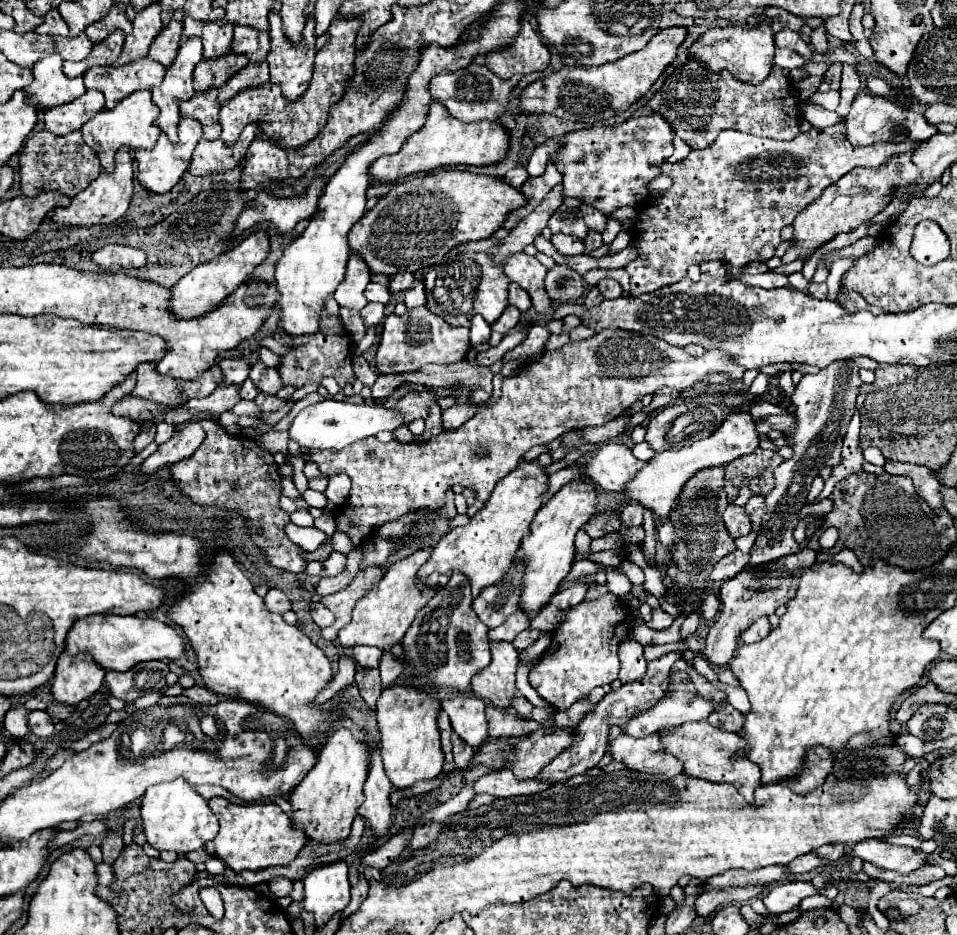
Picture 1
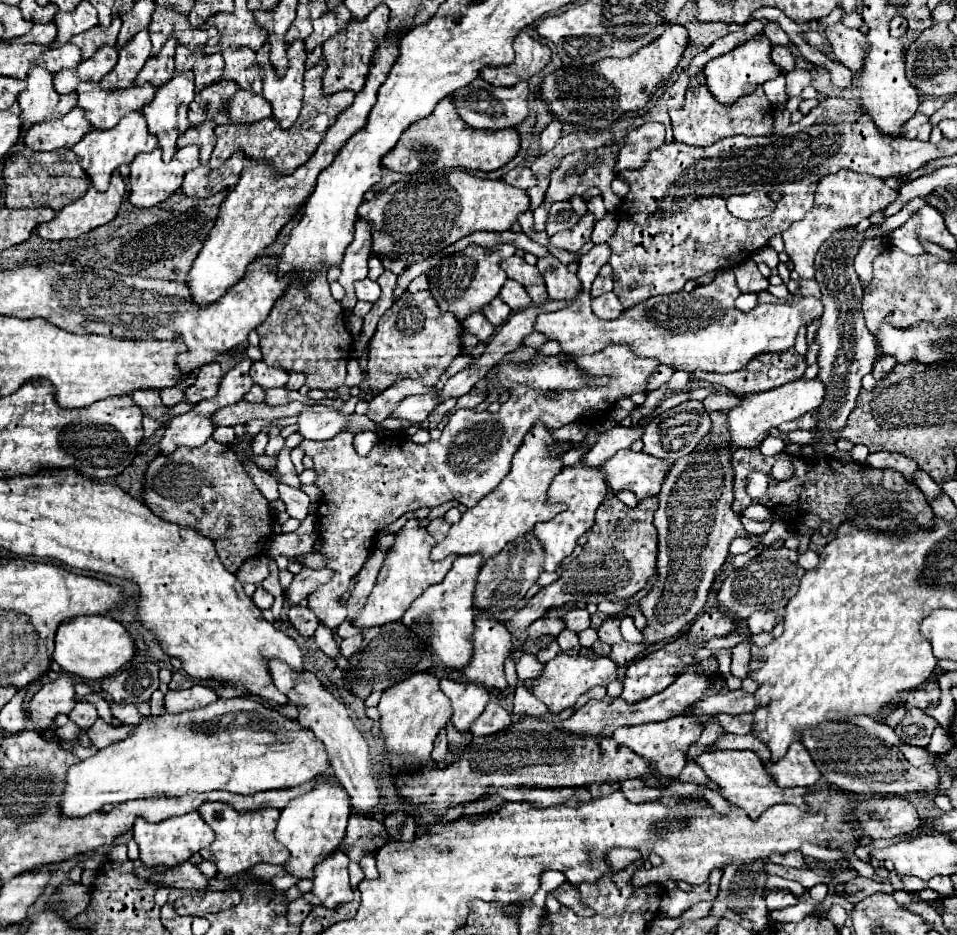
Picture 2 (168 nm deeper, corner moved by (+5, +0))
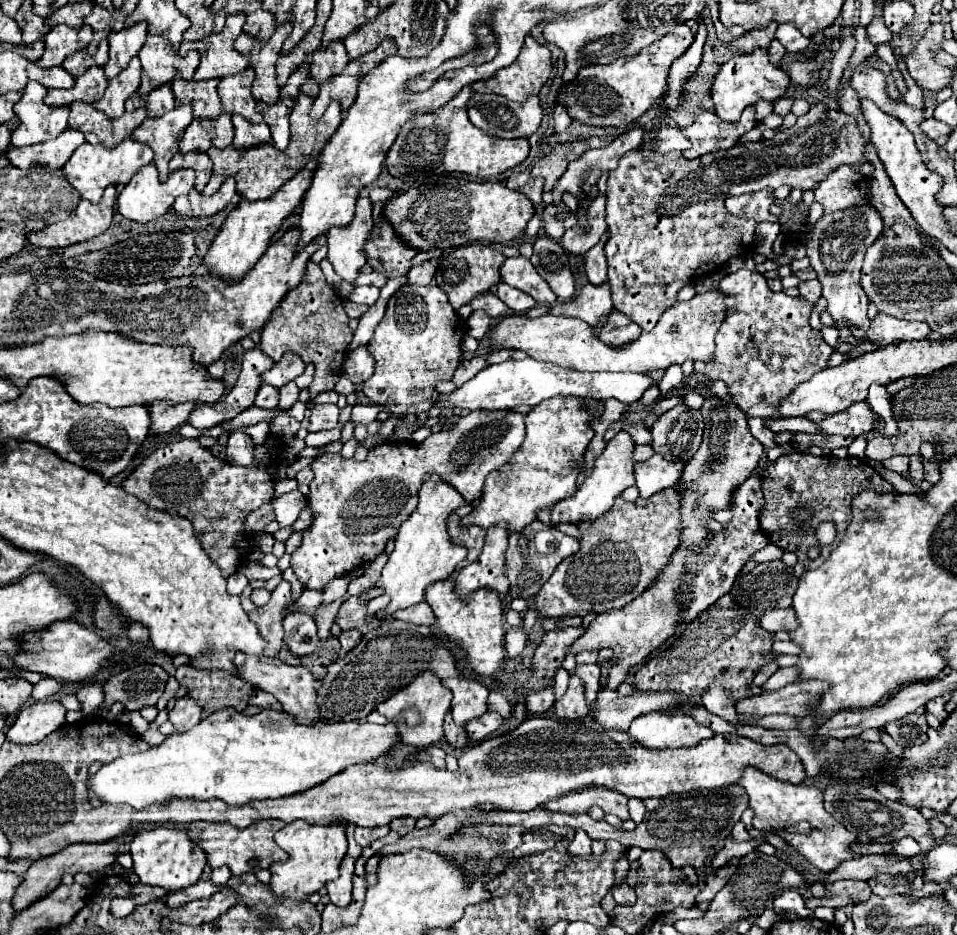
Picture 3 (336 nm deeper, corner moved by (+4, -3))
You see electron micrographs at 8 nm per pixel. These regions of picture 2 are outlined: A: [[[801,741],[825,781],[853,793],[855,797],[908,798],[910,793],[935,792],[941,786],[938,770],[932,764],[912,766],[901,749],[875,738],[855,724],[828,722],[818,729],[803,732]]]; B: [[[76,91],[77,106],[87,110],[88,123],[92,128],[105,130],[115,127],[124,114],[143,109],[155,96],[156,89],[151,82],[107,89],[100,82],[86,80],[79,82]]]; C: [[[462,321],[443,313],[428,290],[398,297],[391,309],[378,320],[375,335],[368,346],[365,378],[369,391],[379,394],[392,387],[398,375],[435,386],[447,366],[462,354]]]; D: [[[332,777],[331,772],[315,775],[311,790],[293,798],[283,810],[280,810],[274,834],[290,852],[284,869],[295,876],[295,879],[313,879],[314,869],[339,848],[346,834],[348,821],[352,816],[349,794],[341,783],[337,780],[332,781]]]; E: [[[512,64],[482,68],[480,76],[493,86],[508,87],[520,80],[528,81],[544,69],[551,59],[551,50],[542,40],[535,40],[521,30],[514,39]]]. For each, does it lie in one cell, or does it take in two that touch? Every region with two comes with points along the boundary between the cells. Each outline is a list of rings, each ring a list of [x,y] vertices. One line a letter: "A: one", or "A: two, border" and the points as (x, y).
A: one
B: one
C: one
D: one
E: one

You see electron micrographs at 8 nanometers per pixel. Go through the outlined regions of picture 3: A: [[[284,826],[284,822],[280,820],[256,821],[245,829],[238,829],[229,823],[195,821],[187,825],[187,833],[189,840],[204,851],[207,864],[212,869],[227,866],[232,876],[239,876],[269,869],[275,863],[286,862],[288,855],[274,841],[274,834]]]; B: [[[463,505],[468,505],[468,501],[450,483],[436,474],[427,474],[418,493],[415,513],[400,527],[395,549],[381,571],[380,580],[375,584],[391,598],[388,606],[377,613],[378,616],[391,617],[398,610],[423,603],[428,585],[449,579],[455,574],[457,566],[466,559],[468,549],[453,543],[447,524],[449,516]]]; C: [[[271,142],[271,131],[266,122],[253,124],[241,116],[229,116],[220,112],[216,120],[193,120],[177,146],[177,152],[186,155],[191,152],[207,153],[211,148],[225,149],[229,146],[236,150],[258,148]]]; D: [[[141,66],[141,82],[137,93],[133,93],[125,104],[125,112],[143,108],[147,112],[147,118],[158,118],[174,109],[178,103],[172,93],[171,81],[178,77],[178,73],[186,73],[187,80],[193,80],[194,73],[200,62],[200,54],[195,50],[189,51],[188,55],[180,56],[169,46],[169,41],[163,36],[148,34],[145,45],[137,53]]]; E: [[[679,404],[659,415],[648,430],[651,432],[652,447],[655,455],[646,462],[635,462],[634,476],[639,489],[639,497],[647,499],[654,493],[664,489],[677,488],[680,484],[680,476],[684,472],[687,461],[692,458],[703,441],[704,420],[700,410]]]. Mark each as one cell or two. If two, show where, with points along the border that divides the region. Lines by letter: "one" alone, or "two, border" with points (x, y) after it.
A: one
B: one
C: two, border (232, 116), (233, 131), (232, 145)
D: two, border (170, 84), (167, 83), (161, 87), (156, 87), (146, 95), (137, 93)
E: two, border (655, 453), (662, 454), (668, 460), (686, 461)

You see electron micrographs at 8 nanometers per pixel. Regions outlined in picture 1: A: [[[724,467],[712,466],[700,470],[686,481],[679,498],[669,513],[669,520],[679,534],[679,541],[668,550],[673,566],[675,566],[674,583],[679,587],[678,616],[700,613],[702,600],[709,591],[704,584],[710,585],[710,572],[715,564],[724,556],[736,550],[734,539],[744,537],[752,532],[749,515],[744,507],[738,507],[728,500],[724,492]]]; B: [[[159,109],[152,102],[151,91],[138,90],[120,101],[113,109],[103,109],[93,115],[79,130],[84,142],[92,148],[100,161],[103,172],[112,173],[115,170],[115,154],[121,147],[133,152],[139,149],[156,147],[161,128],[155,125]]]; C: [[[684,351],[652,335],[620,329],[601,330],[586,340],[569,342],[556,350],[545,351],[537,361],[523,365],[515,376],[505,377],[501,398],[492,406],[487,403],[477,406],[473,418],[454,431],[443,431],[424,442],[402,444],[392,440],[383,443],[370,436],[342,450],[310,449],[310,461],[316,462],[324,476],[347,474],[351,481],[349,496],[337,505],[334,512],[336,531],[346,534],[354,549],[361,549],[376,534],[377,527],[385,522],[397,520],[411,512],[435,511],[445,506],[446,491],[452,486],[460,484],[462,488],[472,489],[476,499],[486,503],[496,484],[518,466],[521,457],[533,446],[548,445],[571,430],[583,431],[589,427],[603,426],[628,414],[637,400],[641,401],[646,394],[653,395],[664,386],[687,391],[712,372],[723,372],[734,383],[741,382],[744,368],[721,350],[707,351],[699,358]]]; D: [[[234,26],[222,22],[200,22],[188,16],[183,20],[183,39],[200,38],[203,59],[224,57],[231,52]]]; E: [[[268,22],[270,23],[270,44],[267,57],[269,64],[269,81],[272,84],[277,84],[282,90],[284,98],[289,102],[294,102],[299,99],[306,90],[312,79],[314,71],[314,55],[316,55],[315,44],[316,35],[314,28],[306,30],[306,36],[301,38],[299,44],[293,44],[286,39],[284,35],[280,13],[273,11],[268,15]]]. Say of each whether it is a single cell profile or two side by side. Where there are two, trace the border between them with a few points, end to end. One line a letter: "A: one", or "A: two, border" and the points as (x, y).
A: two, border (731, 503), (720, 516), (723, 519), (727, 533), (733, 539)
B: one
C: one
D: one
E: one

